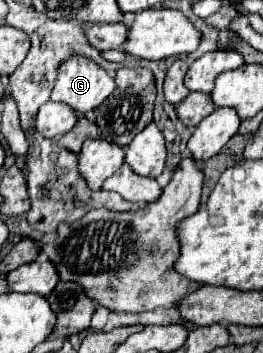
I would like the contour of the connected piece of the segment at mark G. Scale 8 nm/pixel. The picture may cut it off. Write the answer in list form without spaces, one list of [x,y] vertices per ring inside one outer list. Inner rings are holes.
[[[72,56],[58,68],[52,100],[68,104],[78,116],[84,116],[88,110],[100,106],[114,88],[114,78],[104,68],[88,58]]]

